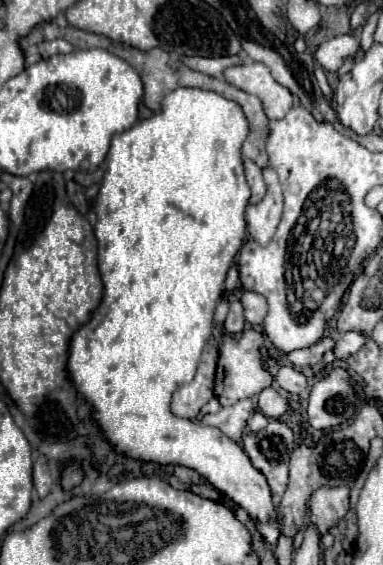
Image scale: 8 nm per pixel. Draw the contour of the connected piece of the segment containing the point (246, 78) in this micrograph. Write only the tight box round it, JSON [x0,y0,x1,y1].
[222,62,292,120]

